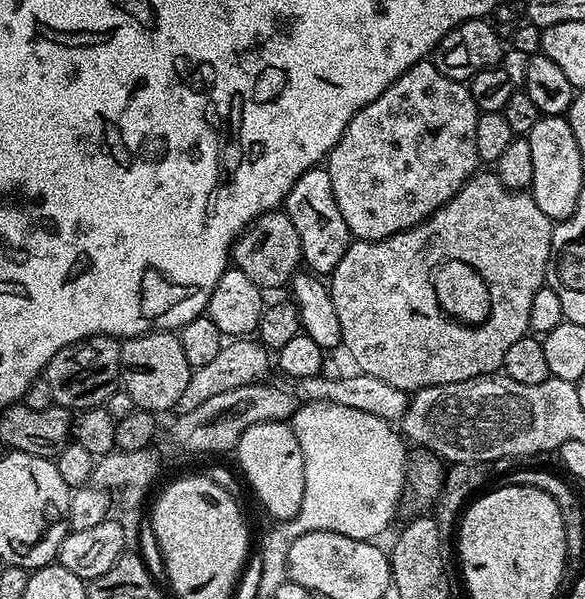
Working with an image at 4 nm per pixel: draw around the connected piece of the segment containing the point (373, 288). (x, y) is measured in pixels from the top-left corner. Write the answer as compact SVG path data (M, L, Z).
M479 170L467 179L465 186L461 186L457 194L453 194L453 198L449 198L449 202L445 202L445 206L438 208L431 217L422 220L417 226L384 240L355 240L349 250L345 250L345 258L337 262L329 277L333 307L337 310L338 320L341 321L342 351L345 350L351 355L358 371L366 376L381 378L381 382L389 382L389 386L397 386L408 394L414 394L429 386L465 382L469 378L498 373L502 369L509 346L513 346L517 338L528 335L529 305L533 302L533 294L537 294L537 290L544 287L547 279L552 227L553 221L541 214L541 206L537 206L537 202L526 191L507 189L494 171Z

